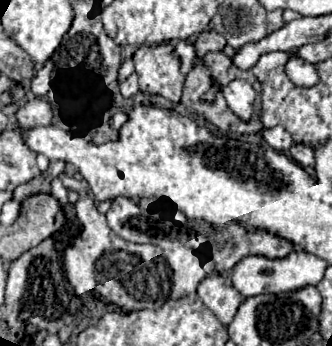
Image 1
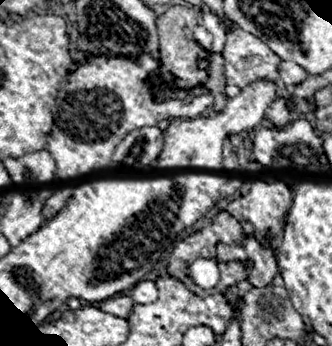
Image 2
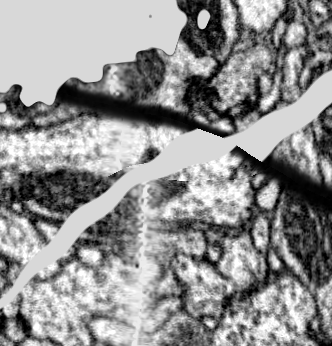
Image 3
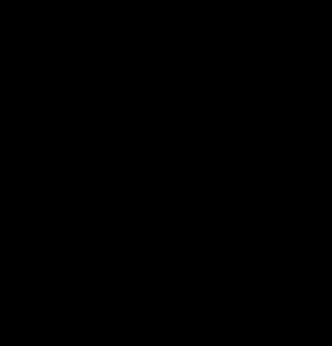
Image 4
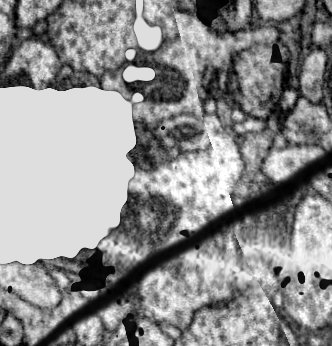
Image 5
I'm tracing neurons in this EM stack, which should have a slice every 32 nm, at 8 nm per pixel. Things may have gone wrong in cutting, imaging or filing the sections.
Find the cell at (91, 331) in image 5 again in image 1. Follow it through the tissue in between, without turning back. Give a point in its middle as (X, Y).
(303, 72)

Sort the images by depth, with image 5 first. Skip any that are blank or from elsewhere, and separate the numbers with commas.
5, 3, 2, 1

